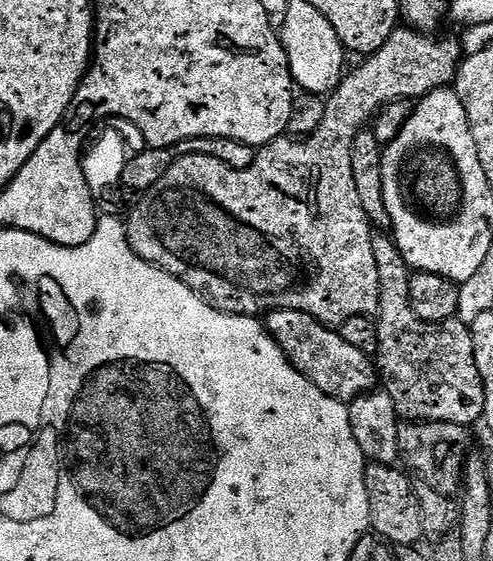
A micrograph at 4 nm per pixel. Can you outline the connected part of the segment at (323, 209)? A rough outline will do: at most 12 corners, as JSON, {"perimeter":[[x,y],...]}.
{"perimeter":[[396,27],[320,126],[248,169],[179,157],[131,250],[236,317],[379,312],[353,143],[450,86]]}

